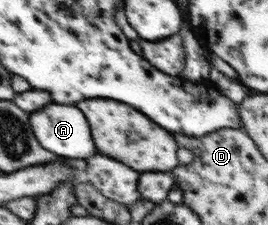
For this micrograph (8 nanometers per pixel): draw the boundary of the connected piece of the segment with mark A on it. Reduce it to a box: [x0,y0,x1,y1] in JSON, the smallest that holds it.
[31,105,96,159]

